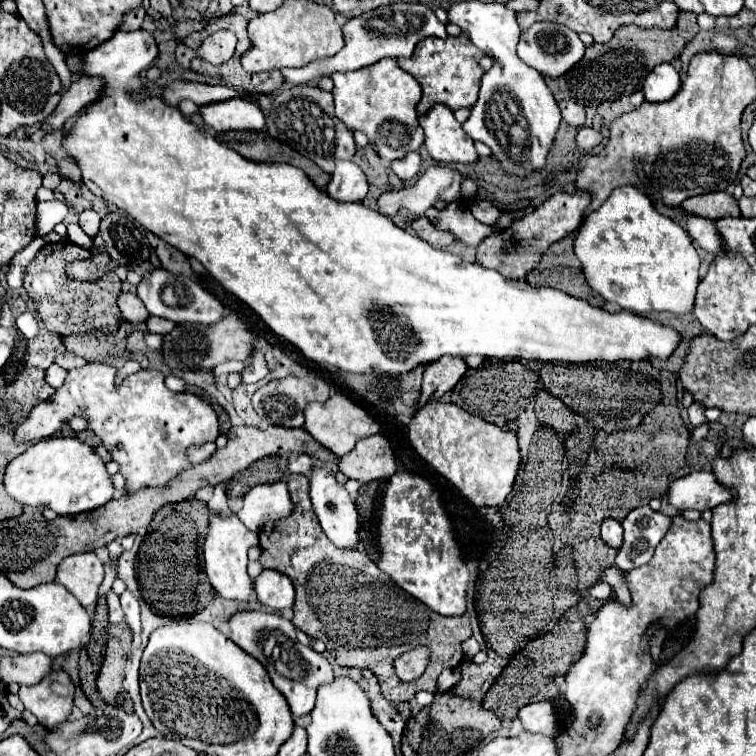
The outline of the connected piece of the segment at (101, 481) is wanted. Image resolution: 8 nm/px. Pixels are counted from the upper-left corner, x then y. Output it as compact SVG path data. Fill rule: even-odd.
M50 437L28 447L18 455L4 473L4 487L12 499L22 507L42 509L48 507L56 515L76 515L102 507L114 497L110 475L106 473L104 461L94 449L78 439Z

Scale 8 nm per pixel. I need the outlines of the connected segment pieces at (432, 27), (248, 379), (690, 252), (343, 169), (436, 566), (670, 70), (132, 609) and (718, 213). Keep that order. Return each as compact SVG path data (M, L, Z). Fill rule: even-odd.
M396 1L392 5L384 5L380 9L372 9L358 17L348 19L346 25L342 27L342 33L344 33L344 47L340 49L340 53L336 53L334 57L328 57L328 59L310 61L304 67L284 68L282 71L284 79L290 81L292 85L310 85L318 77L330 77L336 71L356 71L356 69L374 65L376 61L382 61L386 57L392 57L392 59L410 57L416 43L422 41L422 37L444 39L446 25L440 23L438 17L434 15L434 11L420 1L416 1L416 3Z
M256 347L250 355L250 365L242 371L242 381L244 383L258 383L268 375L268 365L264 359L264 353L260 347Z
M632 185L614 189L612 195L604 201L604 205L584 219L582 229L578 229L574 237L574 253L582 263L582 271L586 275L588 285L600 297L604 297L604 301L616 303L620 309L628 309L640 315L660 311L674 315L690 315L694 309L696 287L700 283L700 257L688 233L674 219L660 215L652 201Z
M336 161L336 171L332 173L326 193L340 203L358 203L368 193L366 175L352 161Z
M406 471L390 479L382 501L380 545L382 557L378 567L406 593L444 617L466 613L468 569L454 539L450 519L438 501L438 491L426 479Z
M670 63L658 65L646 77L646 83L644 83L646 101L650 101L650 103L670 101L678 93L680 85L682 85L682 77Z
M128 589L120 595L120 601L122 601L125 620L131 631L134 631L134 637L138 639L138 633L141 633L139 601ZM132 621L134 621L134 623L132 623Z
M712 191L706 195L690 197L682 203L682 209L690 215L700 215L706 219L722 219L722 217L738 217L738 201L724 191Z

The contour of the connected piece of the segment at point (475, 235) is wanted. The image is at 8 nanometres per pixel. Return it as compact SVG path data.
M450 203L444 211L430 209L426 217L430 217L442 231L454 233L458 241L464 241L466 245L472 245L472 247L478 247L480 241L484 241L484 237L488 237L490 233L500 231L476 221L474 215L468 209L460 207L458 203Z

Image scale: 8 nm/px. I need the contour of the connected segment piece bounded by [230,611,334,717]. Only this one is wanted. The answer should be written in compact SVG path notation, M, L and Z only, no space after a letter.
M236 613L234 617L230 617L230 631L230 639L266 667L274 687L280 689L280 693L286 697L296 717L308 715L316 703L316 689L334 681L334 671L328 659L296 641L296 627L292 625L292 621L276 613Z

